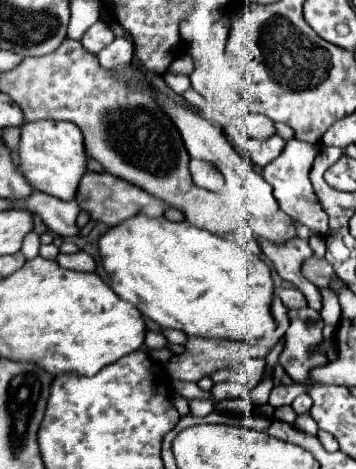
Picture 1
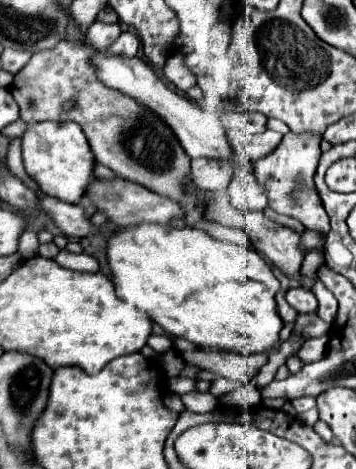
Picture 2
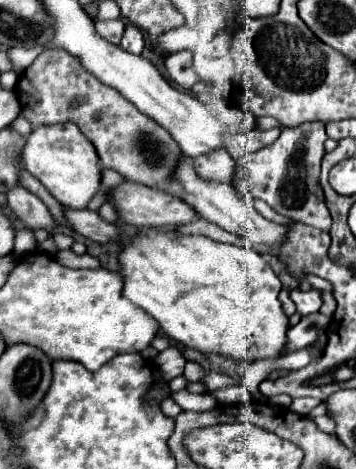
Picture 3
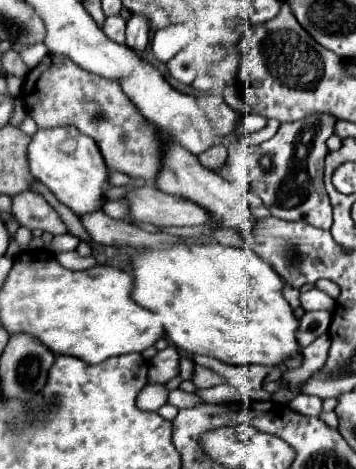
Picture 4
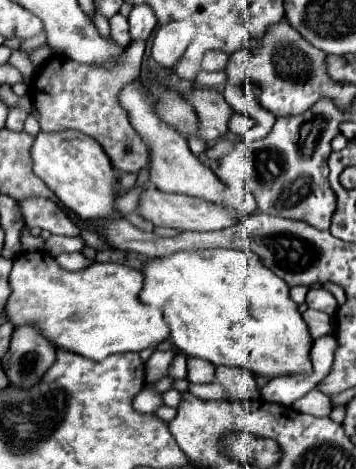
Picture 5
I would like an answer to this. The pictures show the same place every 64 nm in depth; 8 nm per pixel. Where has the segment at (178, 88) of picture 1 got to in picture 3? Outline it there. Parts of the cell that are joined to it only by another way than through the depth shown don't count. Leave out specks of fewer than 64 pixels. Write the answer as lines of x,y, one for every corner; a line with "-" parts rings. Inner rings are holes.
182,50
182,52
168,56
166,70
168,70
170,78
184,88
192,88
198,82
194,66
192,66
192,52
190,50

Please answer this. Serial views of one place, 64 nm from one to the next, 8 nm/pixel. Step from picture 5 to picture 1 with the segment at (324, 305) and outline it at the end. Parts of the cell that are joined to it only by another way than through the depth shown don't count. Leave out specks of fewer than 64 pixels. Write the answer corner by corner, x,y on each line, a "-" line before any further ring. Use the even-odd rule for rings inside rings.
280,288
280,290
276,290
276,294
282,298
284,306
288,306
290,310
298,310
298,308
308,306
306,296
298,288

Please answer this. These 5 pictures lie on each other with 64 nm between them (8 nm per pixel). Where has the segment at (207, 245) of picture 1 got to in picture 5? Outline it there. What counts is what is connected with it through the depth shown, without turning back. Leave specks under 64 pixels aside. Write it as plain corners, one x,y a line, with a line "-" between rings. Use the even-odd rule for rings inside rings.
216,248
216,250
208,250
208,252
176,252
172,256
160,258
160,260
150,260
146,264
146,268
142,270
144,274
144,288
140,292
140,300
144,304
160,304
162,312
164,312
164,320
170,326
170,340
172,344
184,352
186,356
194,356
194,358
202,358
208,360
216,366
238,366
238,368
246,368
250,370
254,376
262,376
262,378
276,378
276,376
292,376
298,372
312,372
312,362
310,362
310,350
314,344
314,338
310,334
308,324
304,322
302,314
298,312
298,304
290,298
290,288
288,284
284,284
284,280
280,280
270,268
266,268
262,264
262,260
254,254
254,252
244,252
244,250
224,250
224,248

